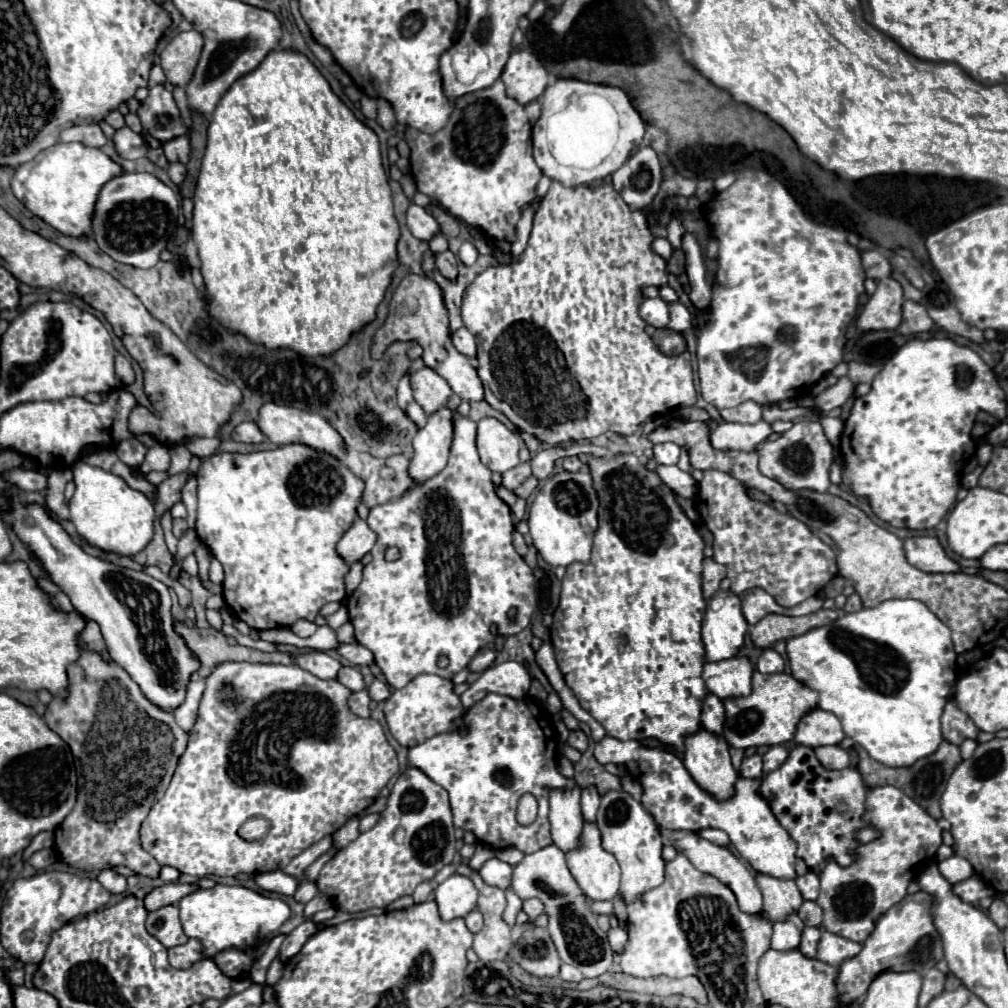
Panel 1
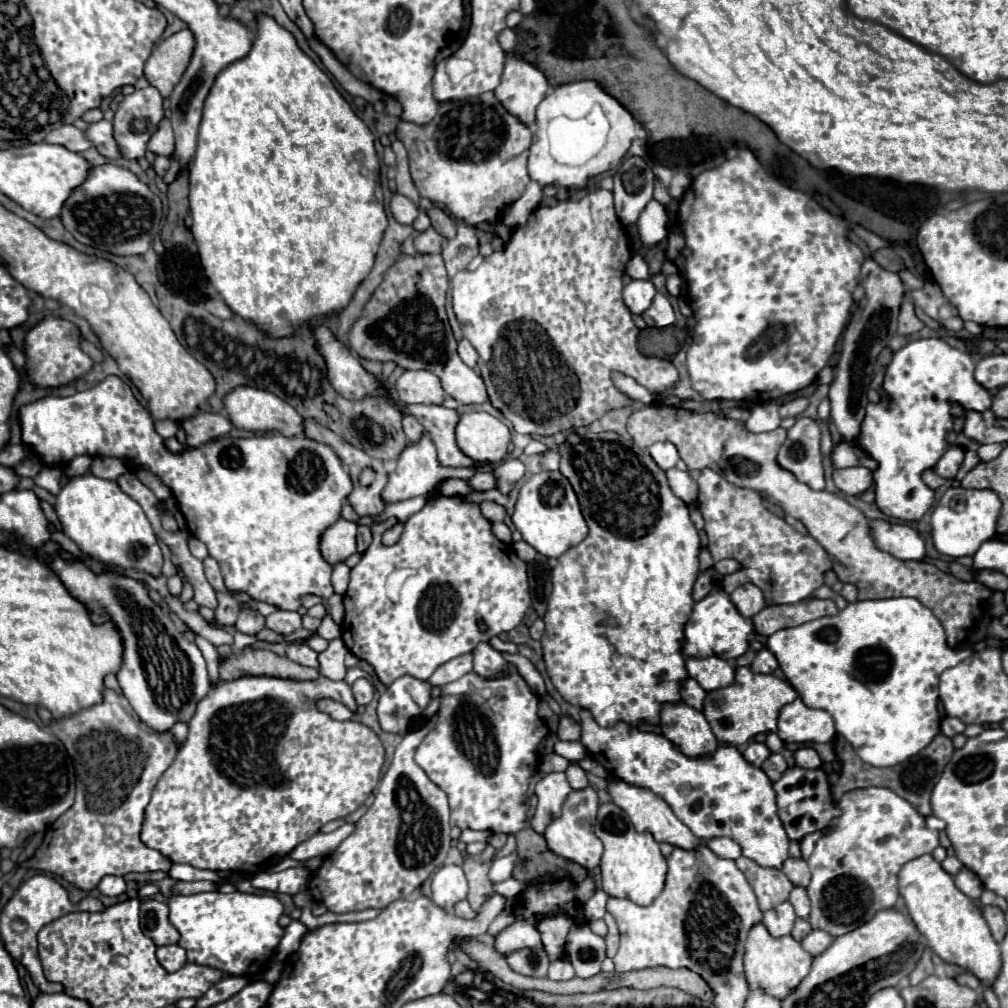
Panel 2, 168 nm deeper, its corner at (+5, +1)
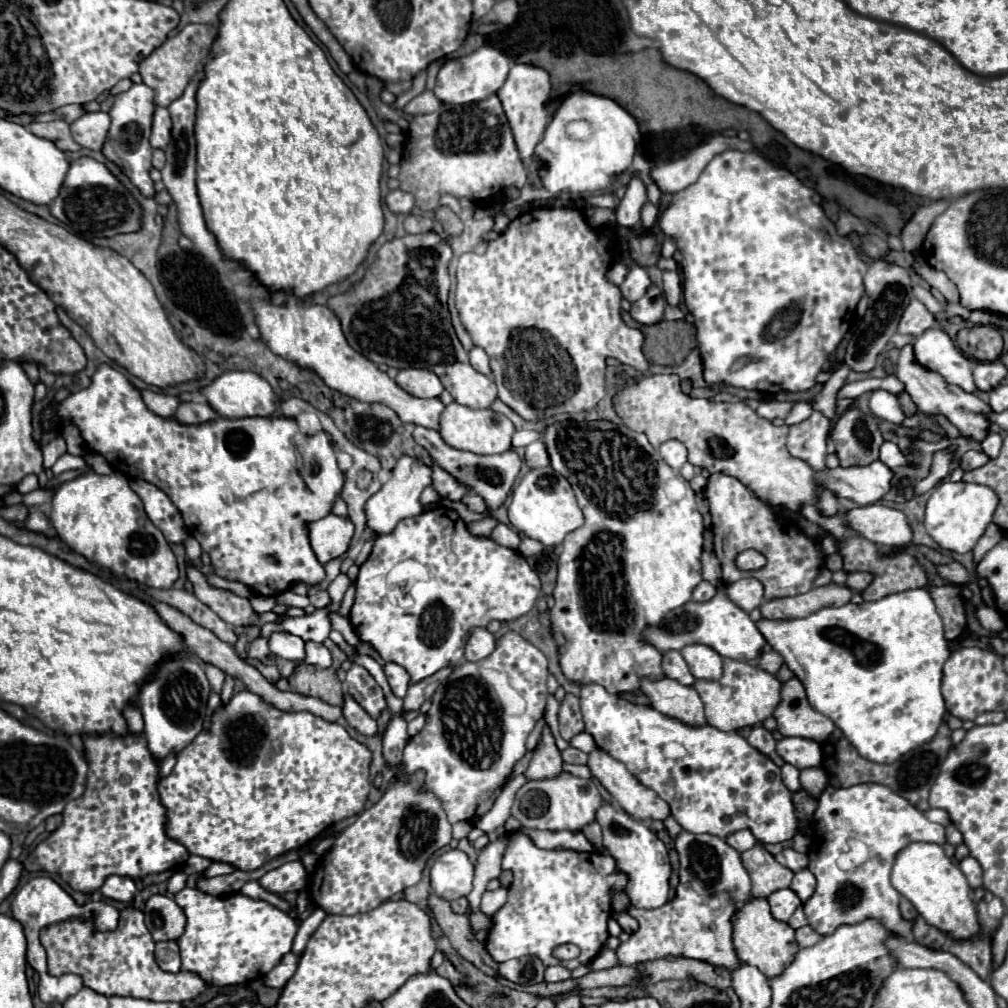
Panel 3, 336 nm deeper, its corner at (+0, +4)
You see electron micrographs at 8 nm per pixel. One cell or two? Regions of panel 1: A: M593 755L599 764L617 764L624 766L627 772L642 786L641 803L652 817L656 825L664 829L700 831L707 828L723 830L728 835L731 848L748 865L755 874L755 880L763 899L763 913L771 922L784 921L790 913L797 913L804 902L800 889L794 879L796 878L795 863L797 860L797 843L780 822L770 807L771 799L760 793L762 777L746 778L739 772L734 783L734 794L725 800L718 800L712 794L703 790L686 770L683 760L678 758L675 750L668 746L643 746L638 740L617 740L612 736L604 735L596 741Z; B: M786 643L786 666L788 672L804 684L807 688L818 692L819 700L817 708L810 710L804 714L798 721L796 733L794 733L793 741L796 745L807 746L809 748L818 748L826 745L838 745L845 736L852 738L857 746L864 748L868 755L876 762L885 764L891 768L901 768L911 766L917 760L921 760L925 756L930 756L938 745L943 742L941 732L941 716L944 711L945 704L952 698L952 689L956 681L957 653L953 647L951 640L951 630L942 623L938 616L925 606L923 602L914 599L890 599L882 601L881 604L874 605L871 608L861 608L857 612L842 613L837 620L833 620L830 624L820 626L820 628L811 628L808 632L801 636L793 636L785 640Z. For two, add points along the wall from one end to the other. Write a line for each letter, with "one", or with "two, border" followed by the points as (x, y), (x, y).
A: two, border (755, 874), (760, 872), (784, 879), (793, 879)
B: two, border (817, 707), (831, 711), (839, 720), (845, 735)

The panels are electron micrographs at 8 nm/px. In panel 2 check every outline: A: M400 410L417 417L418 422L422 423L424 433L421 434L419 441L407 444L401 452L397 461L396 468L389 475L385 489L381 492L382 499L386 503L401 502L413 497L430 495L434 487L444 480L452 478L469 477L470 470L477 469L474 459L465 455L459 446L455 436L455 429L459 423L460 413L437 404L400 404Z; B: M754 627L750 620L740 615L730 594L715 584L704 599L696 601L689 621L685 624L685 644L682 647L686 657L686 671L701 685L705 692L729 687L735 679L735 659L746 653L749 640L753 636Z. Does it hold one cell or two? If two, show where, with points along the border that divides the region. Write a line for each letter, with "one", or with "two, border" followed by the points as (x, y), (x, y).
A: two, border (424, 433), (434, 444), (437, 460), (443, 466), (466, 467), (469, 470)
B: two, border (686, 658), (688, 656), (694, 658), (718, 656), (732, 663)

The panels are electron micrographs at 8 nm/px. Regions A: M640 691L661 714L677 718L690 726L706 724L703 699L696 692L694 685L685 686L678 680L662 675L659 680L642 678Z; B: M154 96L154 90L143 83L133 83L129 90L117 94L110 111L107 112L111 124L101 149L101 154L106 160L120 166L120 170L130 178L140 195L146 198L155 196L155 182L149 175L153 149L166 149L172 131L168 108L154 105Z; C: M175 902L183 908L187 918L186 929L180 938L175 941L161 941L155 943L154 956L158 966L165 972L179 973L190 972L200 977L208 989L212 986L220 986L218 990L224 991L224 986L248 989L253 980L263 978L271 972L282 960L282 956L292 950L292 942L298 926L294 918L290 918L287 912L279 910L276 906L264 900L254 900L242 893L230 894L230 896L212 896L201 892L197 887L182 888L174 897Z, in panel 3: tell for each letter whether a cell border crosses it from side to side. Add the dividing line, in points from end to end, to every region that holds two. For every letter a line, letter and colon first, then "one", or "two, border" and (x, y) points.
A: one
B: two, border (157, 107), (152, 114), (148, 139), (152, 149)
C: two, border (175, 941), (179, 949), (179, 970)

